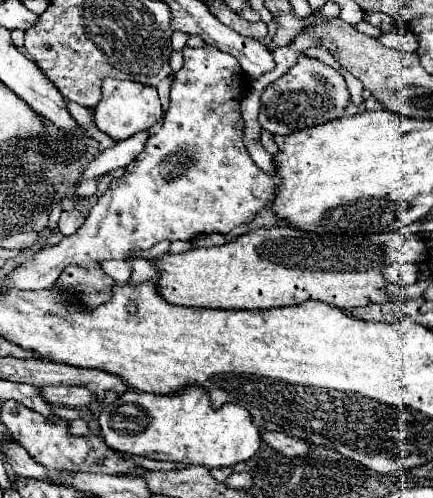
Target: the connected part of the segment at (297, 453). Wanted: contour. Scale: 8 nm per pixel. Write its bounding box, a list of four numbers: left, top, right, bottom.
[261,431,311,457]

